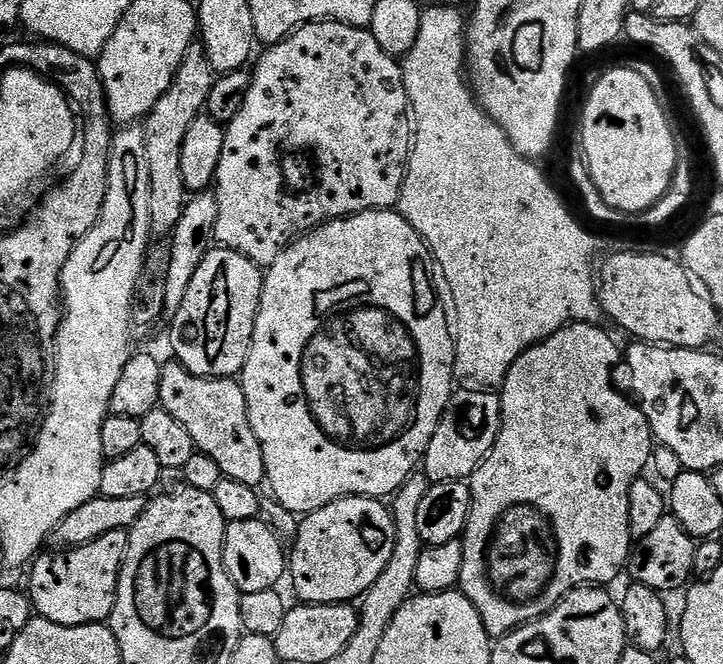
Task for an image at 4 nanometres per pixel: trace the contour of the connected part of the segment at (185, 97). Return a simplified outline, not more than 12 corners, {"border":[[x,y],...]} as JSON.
{"border":[[193,43],[143,121],[153,237],[171,237],[190,193],[186,130],[217,73]]}

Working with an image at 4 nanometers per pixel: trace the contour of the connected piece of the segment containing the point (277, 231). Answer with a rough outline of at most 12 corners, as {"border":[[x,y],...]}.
{"border":[[366,28],[265,47],[215,243],[267,266],[392,210],[414,124]]}

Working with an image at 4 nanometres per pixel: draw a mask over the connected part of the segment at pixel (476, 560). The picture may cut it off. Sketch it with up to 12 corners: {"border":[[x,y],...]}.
{"border":[[594,324],[532,345],[470,478],[489,637],[611,585],[654,437]]}

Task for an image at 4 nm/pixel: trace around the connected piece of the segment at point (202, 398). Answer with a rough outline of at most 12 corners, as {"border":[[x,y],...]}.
{"border":[[172,358],[159,407],[224,477],[259,489],[262,446],[243,386]]}

